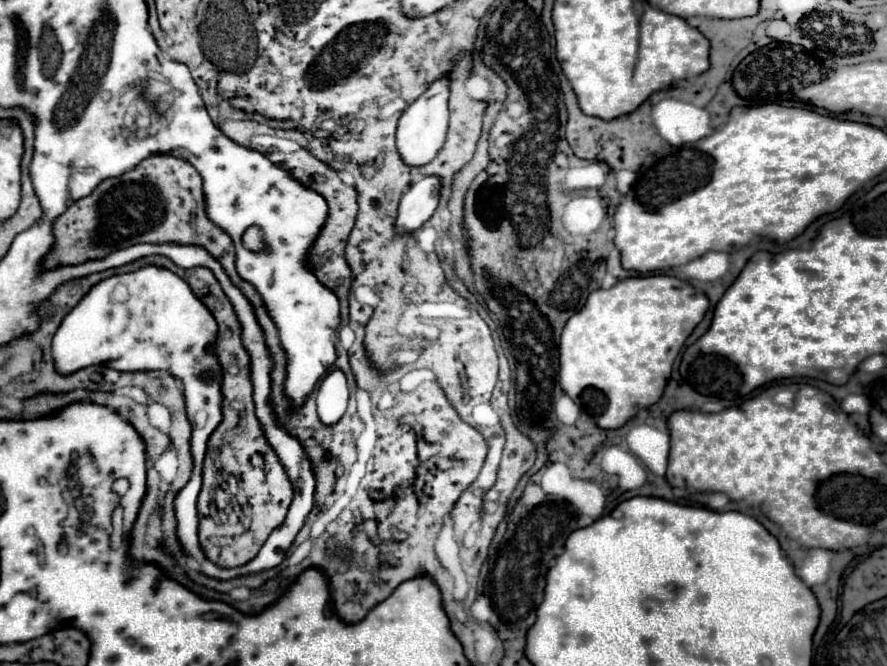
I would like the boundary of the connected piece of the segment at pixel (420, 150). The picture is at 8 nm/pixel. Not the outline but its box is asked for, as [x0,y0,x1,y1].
[397,72,449,166]

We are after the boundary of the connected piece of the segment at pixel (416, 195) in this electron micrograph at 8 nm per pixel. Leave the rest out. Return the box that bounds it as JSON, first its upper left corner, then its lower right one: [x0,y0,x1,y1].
[395,176,441,232]

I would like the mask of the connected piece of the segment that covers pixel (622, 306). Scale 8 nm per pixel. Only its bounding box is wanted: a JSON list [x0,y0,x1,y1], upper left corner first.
[559,276,709,428]

